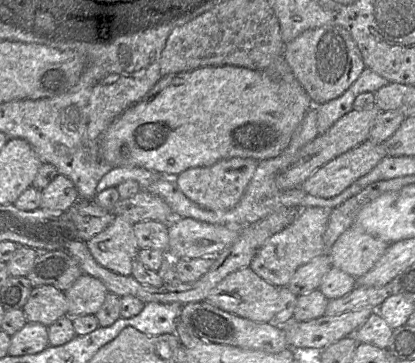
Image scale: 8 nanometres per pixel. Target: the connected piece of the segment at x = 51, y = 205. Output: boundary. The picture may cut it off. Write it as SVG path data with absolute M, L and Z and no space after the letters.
M57 174L54 179L41 190L40 207L50 210L67 211L79 201L76 186L68 177Z

